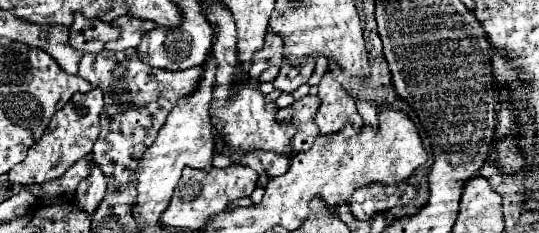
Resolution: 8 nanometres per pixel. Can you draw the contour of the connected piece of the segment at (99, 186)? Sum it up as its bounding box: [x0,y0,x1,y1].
[74,166,106,214]

